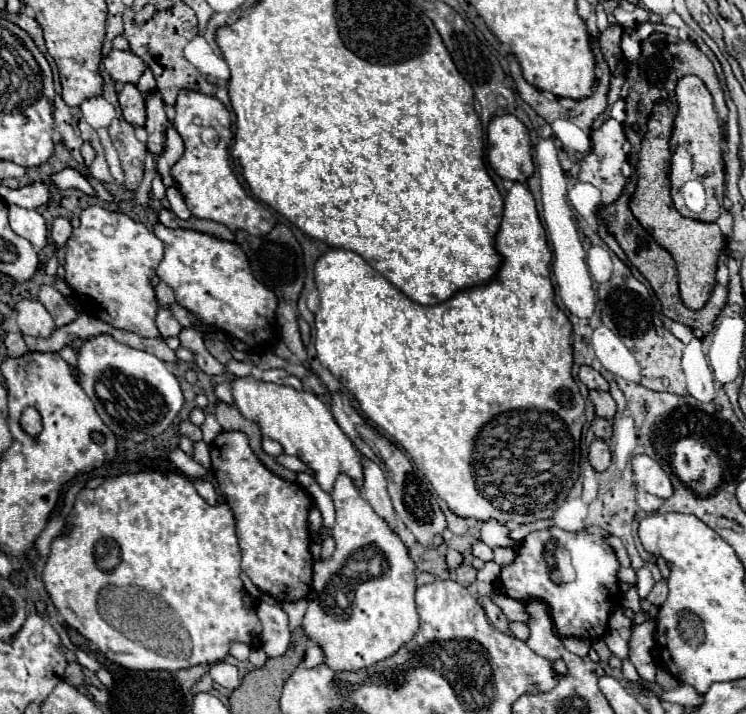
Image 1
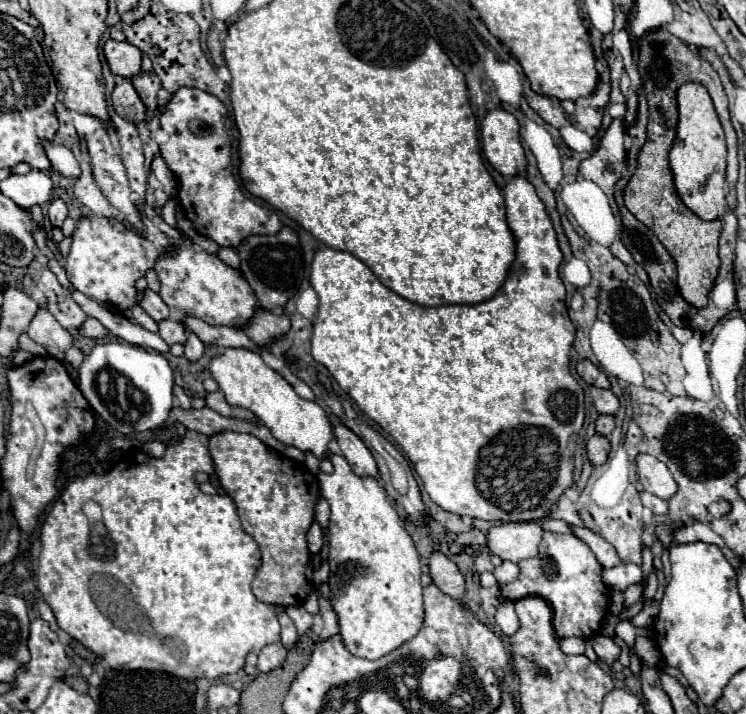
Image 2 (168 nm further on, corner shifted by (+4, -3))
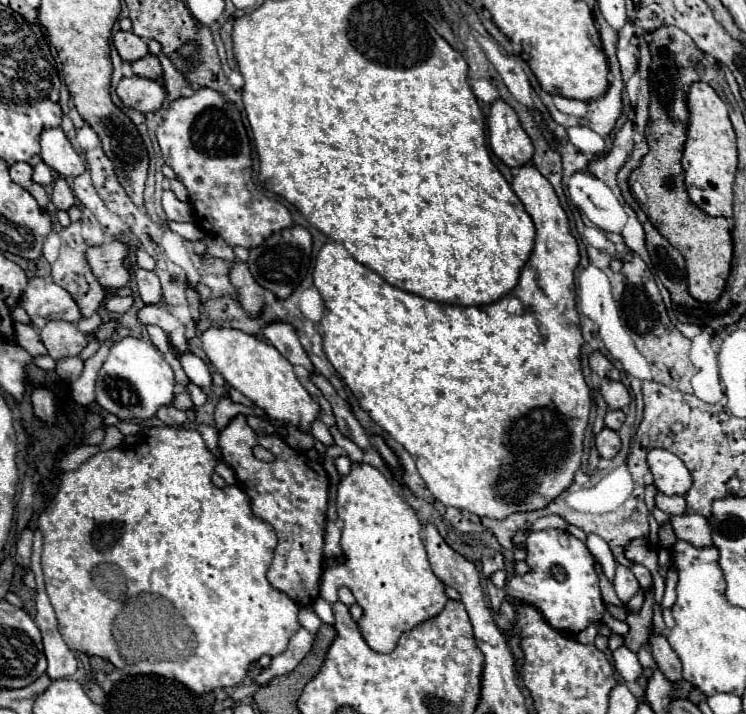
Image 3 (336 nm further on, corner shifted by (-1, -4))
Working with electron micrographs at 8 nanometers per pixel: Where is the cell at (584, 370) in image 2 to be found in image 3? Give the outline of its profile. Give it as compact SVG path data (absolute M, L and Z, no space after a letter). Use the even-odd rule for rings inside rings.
M593 351L591 357L589 357L589 365L591 369L599 375L599 377L609 377L609 379L619 379L619 371L617 367L601 353L601 351Z

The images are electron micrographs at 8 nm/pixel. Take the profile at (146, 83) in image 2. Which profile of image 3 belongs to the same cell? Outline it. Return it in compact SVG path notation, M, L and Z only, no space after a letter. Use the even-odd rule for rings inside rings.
M147 53L145 57L133 61L131 67L133 67L133 73L137 73L141 77L147 77L147 79L159 79L161 77L161 63L151 53Z

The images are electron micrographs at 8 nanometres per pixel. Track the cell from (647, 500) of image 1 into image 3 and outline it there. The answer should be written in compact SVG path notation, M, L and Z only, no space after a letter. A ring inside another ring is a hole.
M657 493L655 495L655 505L665 511L667 515L683 515L687 511L687 503L683 495L665 495Z

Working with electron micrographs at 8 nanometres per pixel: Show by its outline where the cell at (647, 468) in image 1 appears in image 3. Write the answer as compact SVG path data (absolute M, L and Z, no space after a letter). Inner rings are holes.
M651 449L647 463L655 477L655 485L665 495L685 495L693 483L685 463L665 449Z

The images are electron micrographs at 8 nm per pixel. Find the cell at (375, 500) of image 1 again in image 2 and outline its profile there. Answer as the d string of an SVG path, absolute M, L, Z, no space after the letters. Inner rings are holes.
M332 416L332 424L334 424L334 436L342 450L342 456L348 460L352 470L356 470L356 474L368 474L372 478L378 478L376 460L372 458L364 442L354 432L350 432L346 426L342 426L336 416Z

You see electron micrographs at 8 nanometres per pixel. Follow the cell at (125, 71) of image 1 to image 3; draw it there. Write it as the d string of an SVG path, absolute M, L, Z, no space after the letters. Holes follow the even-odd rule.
M117 31L113 35L113 45L117 47L123 61L137 61L149 53L147 43L133 31Z

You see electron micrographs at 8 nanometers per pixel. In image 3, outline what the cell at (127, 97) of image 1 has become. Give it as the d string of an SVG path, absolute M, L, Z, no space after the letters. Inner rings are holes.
M139 75L133 77L123 77L117 85L117 95L121 101L141 113L151 113L161 109L167 91L161 81L155 79L145 79Z

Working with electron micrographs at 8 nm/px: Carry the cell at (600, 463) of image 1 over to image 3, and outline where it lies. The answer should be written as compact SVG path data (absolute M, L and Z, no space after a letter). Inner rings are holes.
M603 427L603 431L595 437L595 447L597 447L601 457L613 459L621 449L621 439L619 439L617 431L613 431L609 427Z

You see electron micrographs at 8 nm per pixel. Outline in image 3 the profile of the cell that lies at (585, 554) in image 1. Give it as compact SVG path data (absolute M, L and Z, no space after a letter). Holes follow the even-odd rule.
M543 529L533 531L527 537L527 551L525 561L529 563L531 571L525 575L515 575L507 581L505 591L509 597L537 607L547 623L557 631L579 633L589 623L603 617L599 577L585 543L559 529Z

